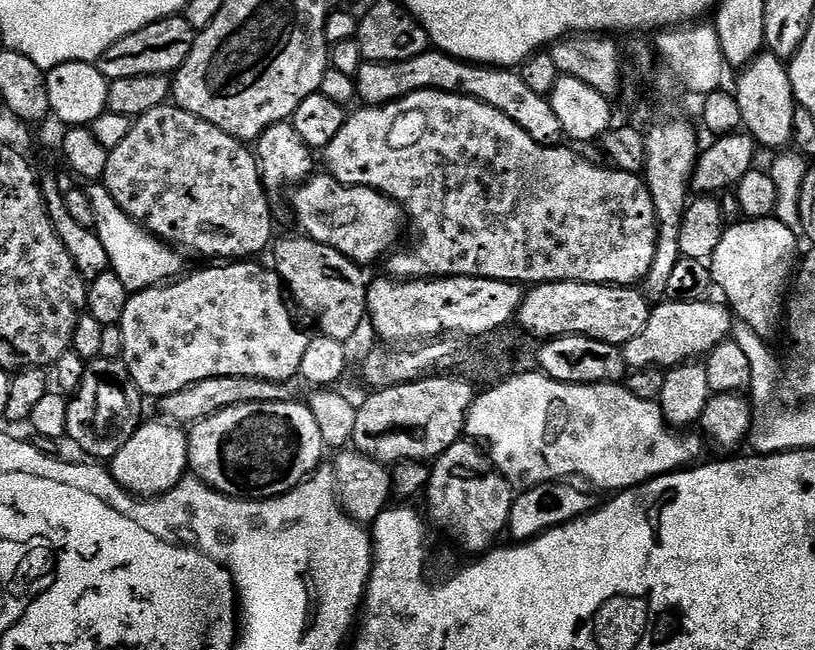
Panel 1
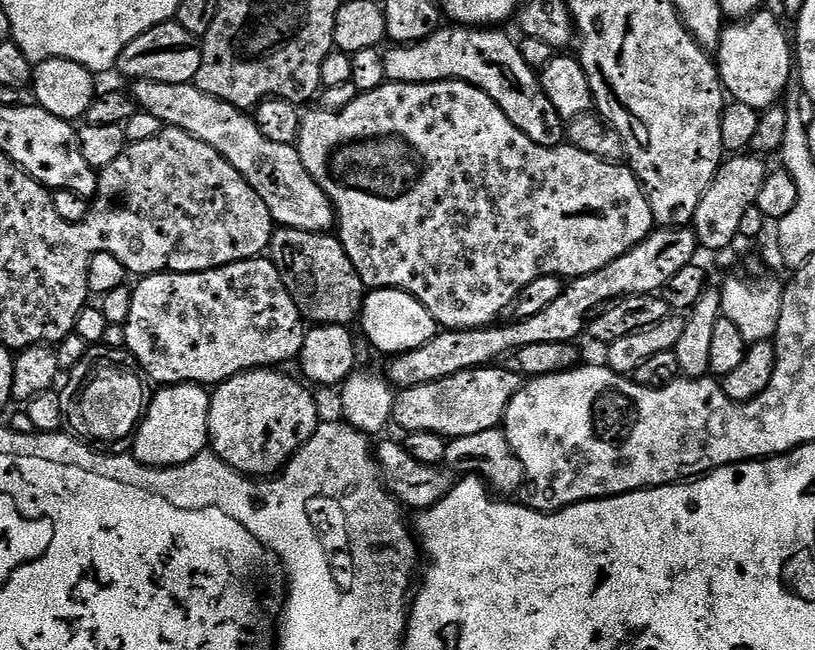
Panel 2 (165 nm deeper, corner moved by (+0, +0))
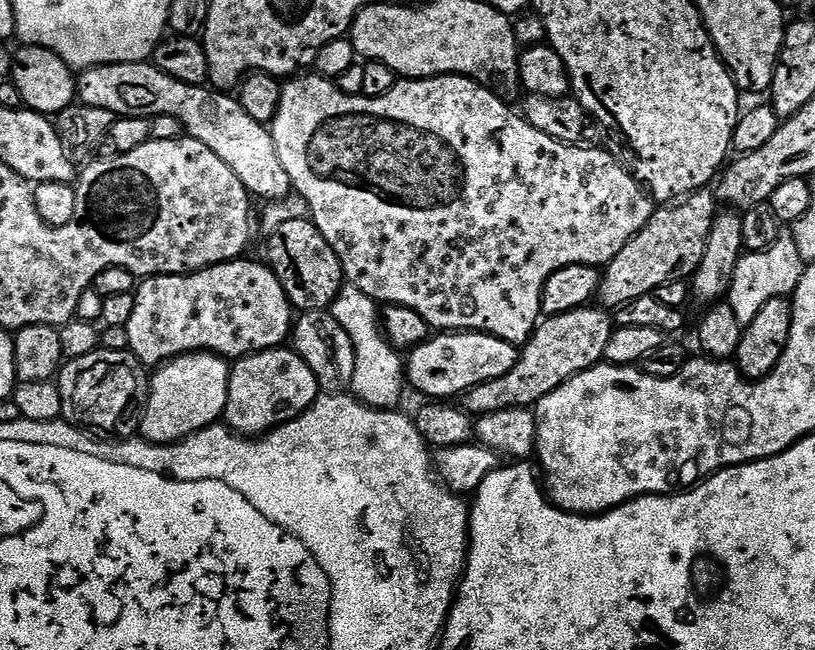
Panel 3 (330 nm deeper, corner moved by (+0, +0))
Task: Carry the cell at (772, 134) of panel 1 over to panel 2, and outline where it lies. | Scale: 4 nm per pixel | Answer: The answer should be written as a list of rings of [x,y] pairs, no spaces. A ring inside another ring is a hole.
[[[769,10],[755,12],[745,20],[729,23],[714,53],[720,82],[732,100],[757,110],[775,108],[781,103],[780,95],[788,88],[788,79],[794,76],[794,48],[790,36]]]

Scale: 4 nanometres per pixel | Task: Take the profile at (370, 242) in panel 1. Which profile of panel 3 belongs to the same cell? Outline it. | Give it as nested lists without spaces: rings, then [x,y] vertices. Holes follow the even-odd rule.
[[[126,62],[83,69],[76,81],[76,95],[79,103],[98,106],[98,110],[110,110],[117,118],[160,115],[176,118],[191,139],[202,142],[202,146],[210,146],[210,150],[242,178],[242,186],[246,186],[248,193],[256,198],[261,196],[264,202],[282,200],[293,191],[290,174],[286,174],[278,150],[274,150],[271,131],[254,122],[254,118],[242,110],[239,99],[227,91],[187,84],[166,74],[152,62]]]

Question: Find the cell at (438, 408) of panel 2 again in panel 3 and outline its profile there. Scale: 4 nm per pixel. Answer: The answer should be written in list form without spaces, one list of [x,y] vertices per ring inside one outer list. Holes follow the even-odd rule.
[[[600,306],[575,308],[566,314],[541,319],[528,343],[519,349],[520,357],[514,370],[510,370],[510,374],[502,374],[502,378],[482,382],[464,393],[464,411],[479,418],[498,410],[531,409],[539,400],[546,398],[546,394],[558,390],[562,382],[601,363],[606,354],[606,346],[610,346],[613,331],[613,317]]]

